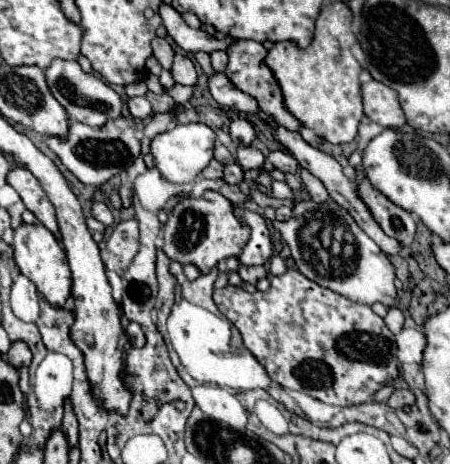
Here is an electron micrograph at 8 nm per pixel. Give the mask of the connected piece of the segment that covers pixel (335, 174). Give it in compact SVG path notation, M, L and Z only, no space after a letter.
M276 124L274 128L272 128L272 134L274 134L274 138L288 150L288 152L292 152L292 156L298 160L298 164L304 168L304 170L308 170L308 172L312 172L316 178L320 178L320 182L326 186L326 190L328 190L328 194L330 194L330 198L334 200L334 202L338 202L342 208L346 208L348 212L350 212L350 216L356 220L356 224L388 254L388 256L394 256L394 254L398 254L400 252L400 244L398 244L398 240L394 240L394 238L390 238L390 236L386 236L384 232L382 232L382 228L374 222L374 218L372 218L372 214L370 214L370 210L366 210L366 206L364 206L364 202L354 194L354 182L350 182L346 176L344 176L344 172L342 172L342 166L330 156L330 154L324 154L324 152L320 152L320 150L316 150L316 148L312 148L310 144L306 144L304 140L302 140L302 136L298 134L298 132L294 132L294 130L288 130L288 128L284 128L282 124Z

